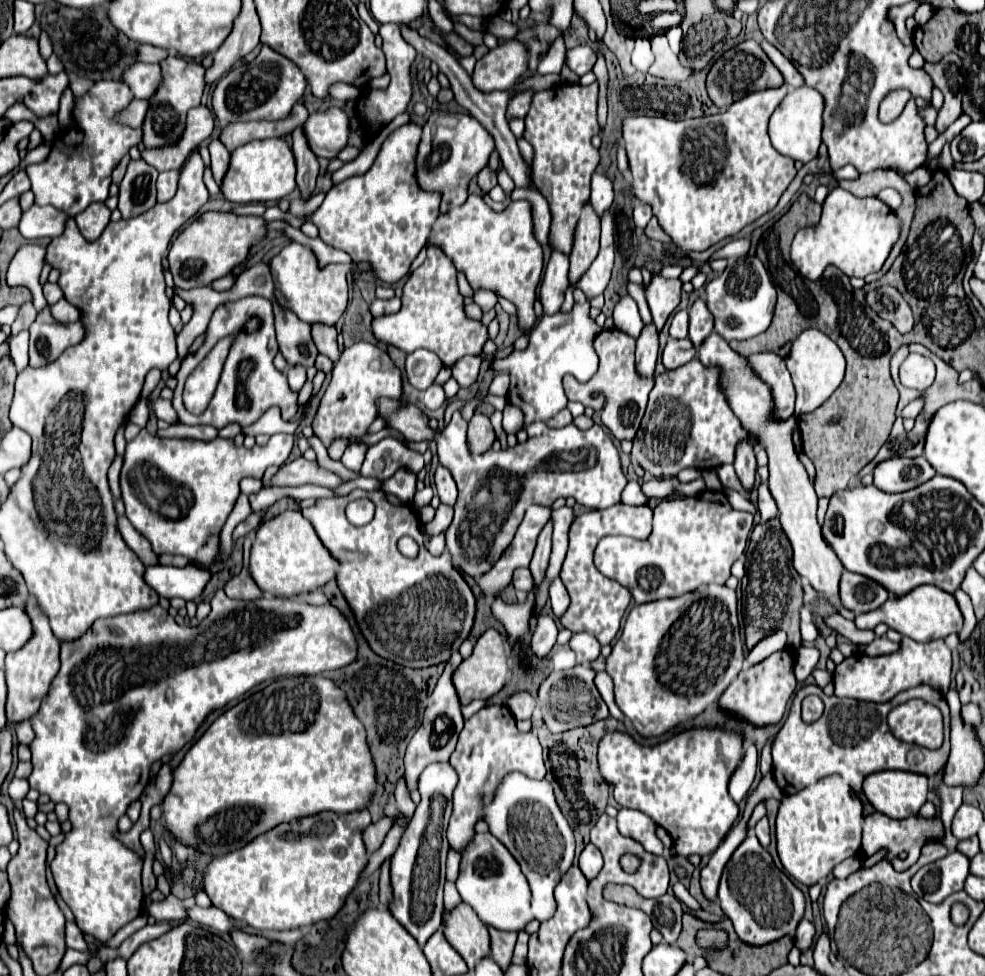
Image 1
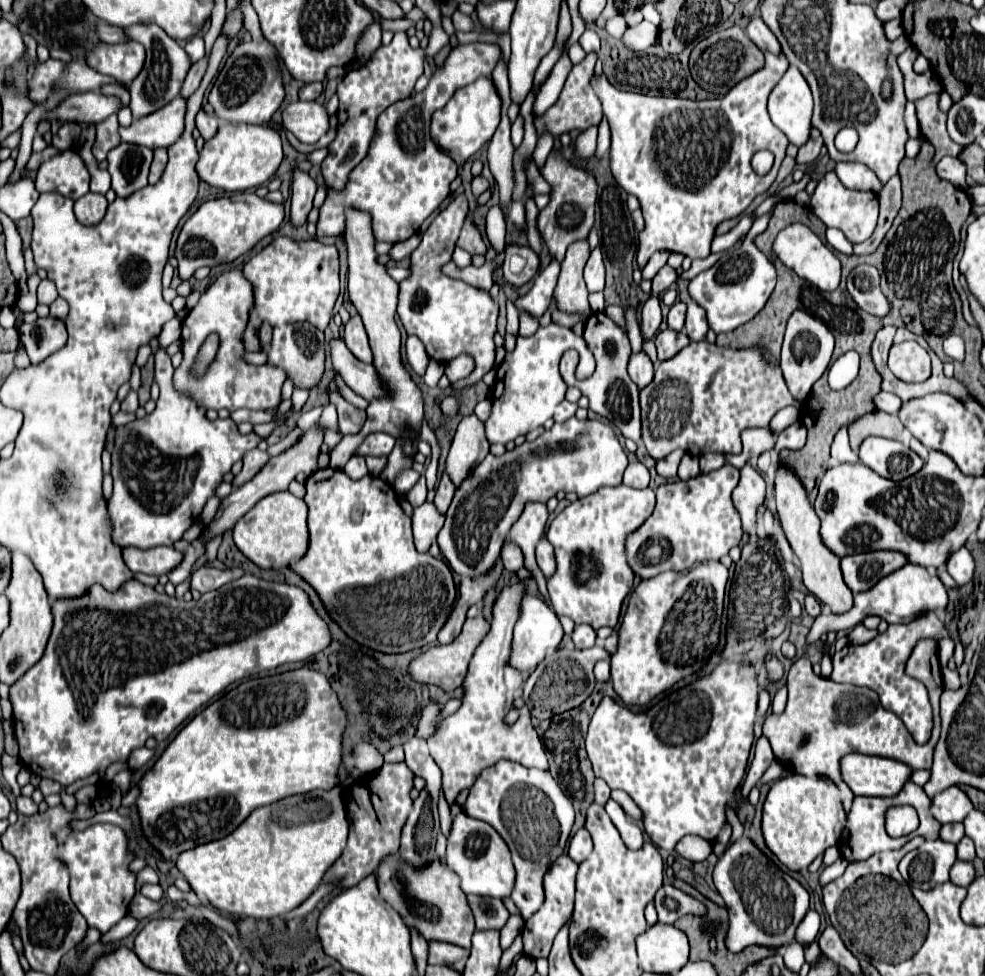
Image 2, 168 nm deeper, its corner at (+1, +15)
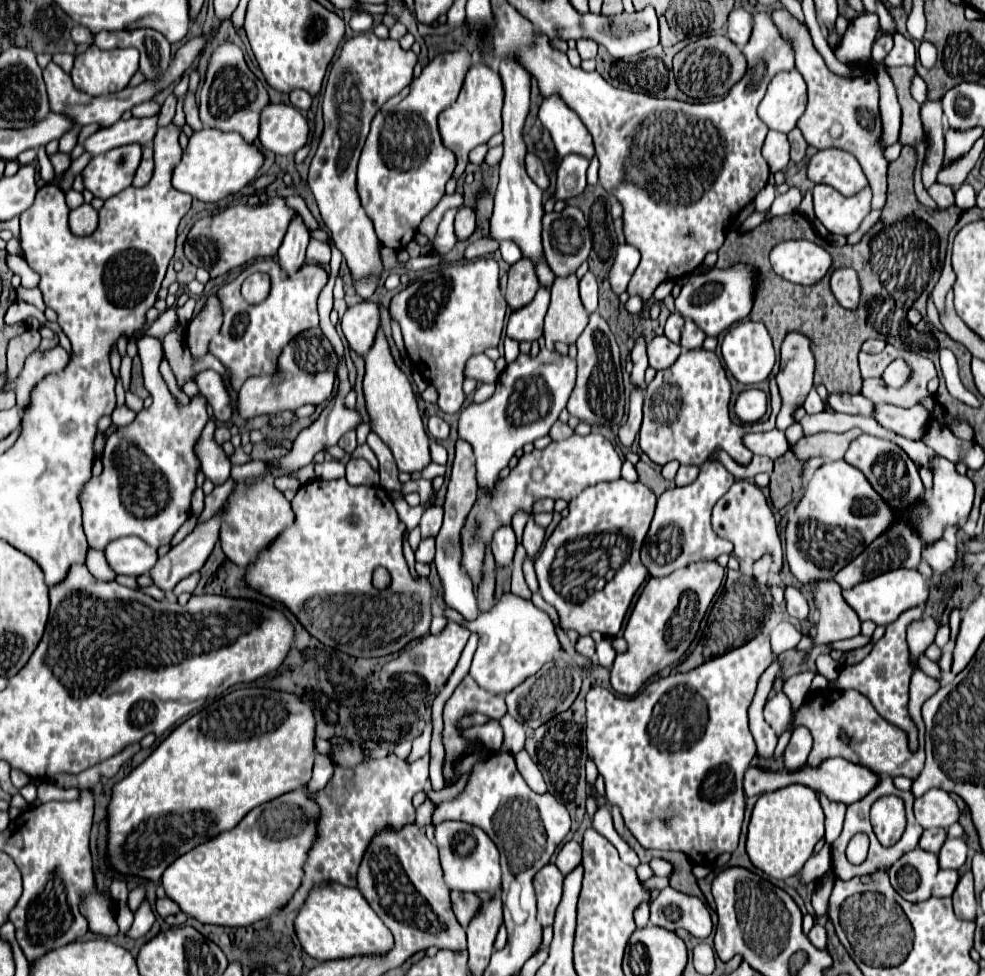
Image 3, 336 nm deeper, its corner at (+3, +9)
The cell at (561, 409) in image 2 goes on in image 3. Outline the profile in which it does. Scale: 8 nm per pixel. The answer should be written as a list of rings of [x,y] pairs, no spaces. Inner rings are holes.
[[[557,421],[553,427],[551,427],[551,439],[553,441],[563,441],[563,439],[569,439],[571,435],[575,435],[575,431],[567,425],[567,423],[561,423],[561,421]]]

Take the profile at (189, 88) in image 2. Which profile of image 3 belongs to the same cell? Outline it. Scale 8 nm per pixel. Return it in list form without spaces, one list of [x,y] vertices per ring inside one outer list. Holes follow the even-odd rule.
[[[167,95],[165,103],[161,105],[159,117],[157,117],[157,125],[159,125],[159,127],[165,127],[165,125],[171,123],[171,119],[173,119],[173,115],[175,115],[175,105],[177,105],[175,97],[173,97],[173,95]]]

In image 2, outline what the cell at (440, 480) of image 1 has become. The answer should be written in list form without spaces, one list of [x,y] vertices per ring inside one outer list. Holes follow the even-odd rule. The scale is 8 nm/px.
[[[445,471],[445,473],[441,475],[441,479],[439,479],[437,495],[435,495],[435,505],[437,505],[437,509],[439,509],[441,513],[447,511],[447,507],[449,507],[449,503],[451,503],[451,499],[453,499],[453,493],[455,493],[455,485],[453,485],[453,481],[449,479],[449,473]]]

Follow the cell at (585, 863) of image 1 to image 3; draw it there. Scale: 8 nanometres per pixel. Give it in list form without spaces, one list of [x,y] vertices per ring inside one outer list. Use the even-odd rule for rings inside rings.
[[[569,841],[557,853],[555,865],[563,875],[567,875],[567,871],[571,871],[571,867],[575,867],[575,863],[581,863],[581,845],[575,841]]]

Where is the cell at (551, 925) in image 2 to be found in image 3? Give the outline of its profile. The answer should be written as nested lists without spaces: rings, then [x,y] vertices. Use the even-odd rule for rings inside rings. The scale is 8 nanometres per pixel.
[[[547,863],[533,877],[533,887],[537,895],[539,923],[547,927],[551,925],[551,919],[555,917],[555,907],[559,905],[559,891],[563,891],[563,875],[559,875],[559,869],[553,863]]]

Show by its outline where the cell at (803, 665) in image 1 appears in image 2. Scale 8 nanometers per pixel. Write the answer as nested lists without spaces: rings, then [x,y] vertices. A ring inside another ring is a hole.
[[[907,563],[901,569],[897,569],[895,573],[891,573],[891,577],[883,577],[881,583],[877,583],[873,589],[855,595],[855,603],[847,613],[837,615],[837,613],[831,613],[831,611],[823,609],[823,613],[815,619],[815,623],[813,623],[813,627],[807,635],[807,643],[809,645],[817,643],[821,635],[829,633],[829,631],[851,629],[851,627],[859,625],[869,615],[879,615],[887,623],[909,623],[923,613],[945,609],[947,605],[949,605],[949,595],[947,595],[945,585],[941,583],[939,575],[935,575],[933,571],[929,571],[921,565],[909,565]]]

